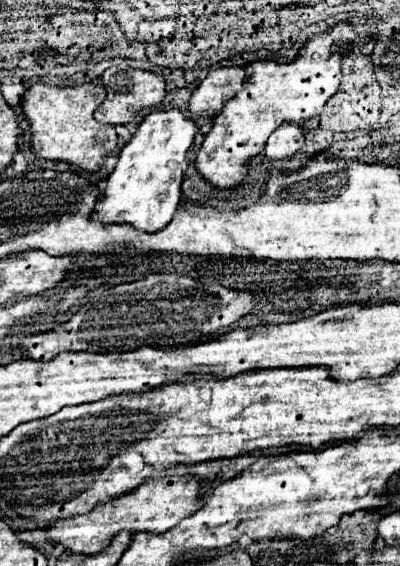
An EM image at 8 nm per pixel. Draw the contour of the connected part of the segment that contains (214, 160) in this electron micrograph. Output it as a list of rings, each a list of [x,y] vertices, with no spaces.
[[[337,23],[327,33],[309,39],[293,63],[249,63],[245,67],[247,77],[241,93],[237,93],[233,101],[227,101],[225,109],[213,119],[213,127],[197,153],[195,167],[201,177],[217,189],[235,189],[243,185],[249,163],[255,155],[263,153],[269,133],[273,133],[281,123],[303,125],[311,117],[321,115],[327,99],[339,89],[341,61],[355,39],[355,29],[349,23]]]

